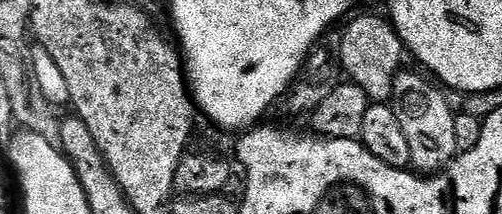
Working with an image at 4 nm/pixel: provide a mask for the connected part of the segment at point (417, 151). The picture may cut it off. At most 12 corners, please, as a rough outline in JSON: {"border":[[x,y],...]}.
{"border":[[400,72],[392,105],[410,166],[445,170],[456,111],[429,77]]}

